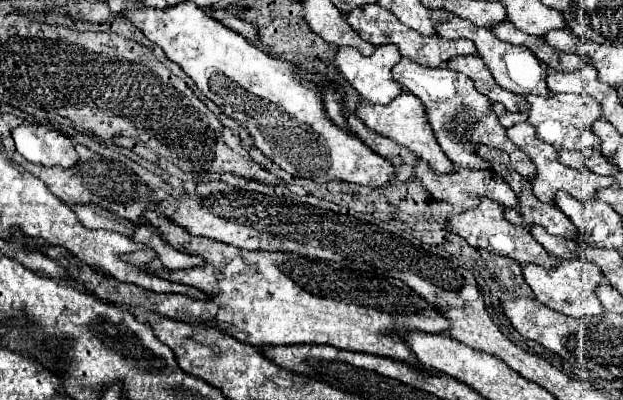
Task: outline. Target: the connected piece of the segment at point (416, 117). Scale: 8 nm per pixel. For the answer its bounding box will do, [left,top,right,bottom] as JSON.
[357,93,455,173]

